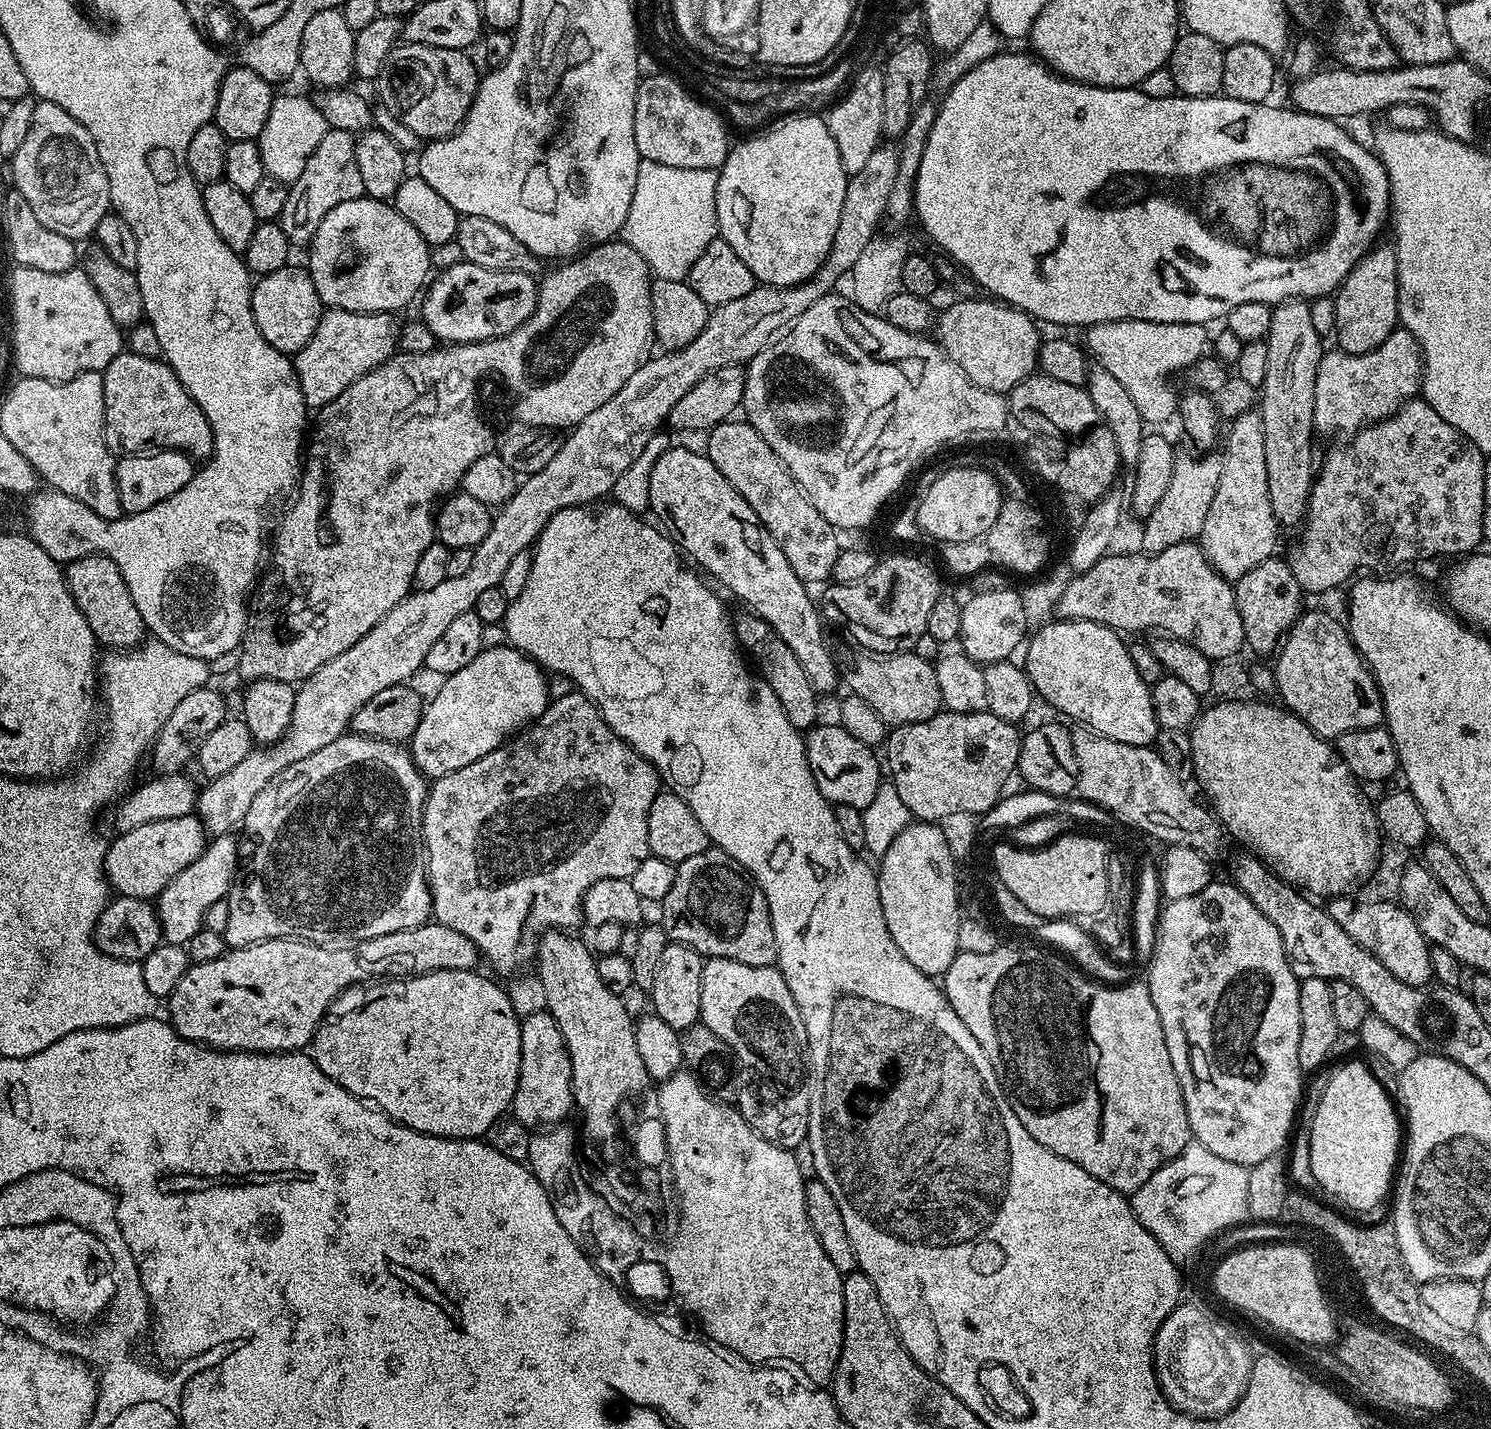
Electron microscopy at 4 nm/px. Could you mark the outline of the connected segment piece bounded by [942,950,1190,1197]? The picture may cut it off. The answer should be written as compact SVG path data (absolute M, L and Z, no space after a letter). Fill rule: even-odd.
M1005 950L999 954L981 952L971 958L957 959L942 976L942 989L955 1016L959 1017L959 1021L979 1045L983 1056L987 1057L998 1085L1001 1086L1003 1100L1011 1109L1012 1115L1019 1120L1021 1128L1030 1135L1031 1140L1047 1149L1053 1157L1086 1170L1087 1176L1096 1178L1111 1191L1129 1197L1134 1190L1138 1190L1138 1186L1142 1186L1142 1182L1146 1182L1146 1178L1153 1176L1159 1168L1172 1164L1184 1153L1184 1146L1189 1143L1190 1137L1182 1114L1180 1095L1176 1093L1176 1087L1168 1073L1158 1014L1154 1014L1154 1006L1148 1000L1144 985L1139 979L1129 978L1124 983L1111 986L1089 986L1071 972L1048 964L1042 957L1028 956L1017 950Z

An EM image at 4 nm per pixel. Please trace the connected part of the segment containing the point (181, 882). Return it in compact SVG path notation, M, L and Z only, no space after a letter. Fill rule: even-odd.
M232 838L213 839L199 858L175 876L156 899L159 920L169 944L187 945L189 939L203 927L206 910L218 900L225 899L234 880L232 856L236 844Z

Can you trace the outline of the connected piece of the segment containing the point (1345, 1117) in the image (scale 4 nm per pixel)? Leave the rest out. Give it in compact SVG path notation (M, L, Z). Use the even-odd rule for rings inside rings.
M1363 1051L1348 1052L1333 1068L1327 1069L1327 1083L1321 1089L1310 1126L1306 1129L1311 1173L1317 1189L1332 1198L1348 1196L1348 1200L1364 1200L1364 1204L1375 1204L1387 1201L1388 1191L1391 1188L1393 1191L1392 1175L1395 1172L1397 1175L1398 1161L1402 1156L1402 1124L1397 1109L1395 1112L1388 1101L1387 1090L1380 1085L1380 1080L1367 1059L1372 1061Z

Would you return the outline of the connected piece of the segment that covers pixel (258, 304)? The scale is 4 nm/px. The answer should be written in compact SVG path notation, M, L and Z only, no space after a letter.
M287 264L255 281L252 290L252 313L262 336L270 346L285 354L295 354L300 352L313 336L323 316L324 305L318 298L307 269Z

